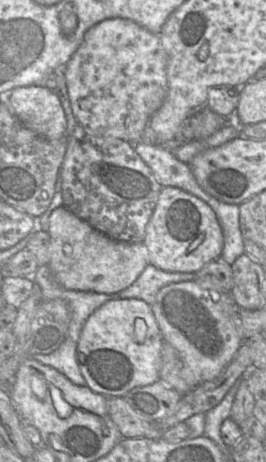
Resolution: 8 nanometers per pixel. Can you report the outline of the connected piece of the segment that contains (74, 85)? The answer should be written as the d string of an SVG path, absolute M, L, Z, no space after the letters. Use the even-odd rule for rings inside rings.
M110 18L97 23L86 31L83 42L66 64L65 78L72 112L77 122L82 125L89 134L100 137L113 137L131 143L137 143L144 139L145 130L150 118L160 107L166 96L168 87L167 55L161 44L159 35L148 31L146 28L132 20L125 18Z

